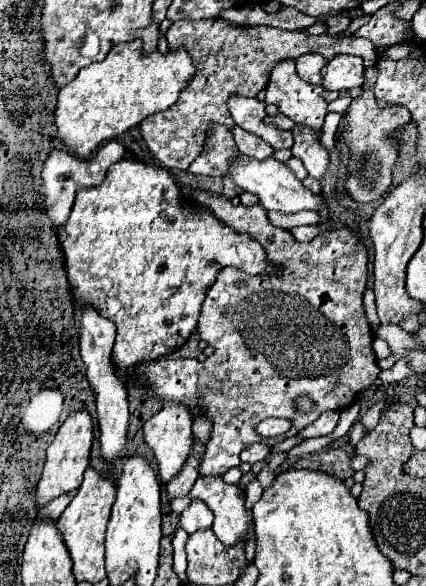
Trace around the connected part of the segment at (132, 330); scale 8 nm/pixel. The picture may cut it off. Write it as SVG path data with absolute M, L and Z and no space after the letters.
M121 159L117 163L113 163L103 179L101 185L97 187L89 187L89 189L81 189L77 191L77 199L73 205L73 211L65 223L65 241L63 241L63 251L65 251L65 259L67 259L67 277L69 281L75 283L75 297L81 305L93 305L99 309L99 313L105 319L111 319L117 325L117 339L115 339L115 349L113 349L113 363L117 365L117 369L125 371L131 365L137 365L141 361L155 361L167 353L171 353L173 349L179 349L187 343L189 335L193 333L197 319L199 319L199 311L201 311L201 303L205 299L205 291L209 289L209 285L215 281L217 273L223 267L237 267L249 275L271 275L271 273L279 273L281 269L275 263L269 263L269 259L265 257L265 249L261 247L259 241L253 241L253 237L249 233L237 233L235 229L231 229L229 225L225 225L221 219L217 219L209 209L203 207L193 207L193 205L185 205L185 199L189 199L179 183L175 181L175 175L169 173L163 167L151 167L145 165L141 161L133 161L133 159Z

